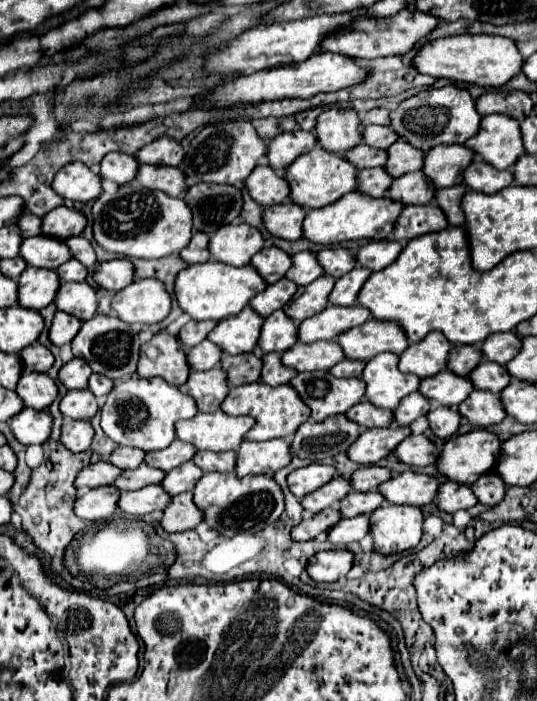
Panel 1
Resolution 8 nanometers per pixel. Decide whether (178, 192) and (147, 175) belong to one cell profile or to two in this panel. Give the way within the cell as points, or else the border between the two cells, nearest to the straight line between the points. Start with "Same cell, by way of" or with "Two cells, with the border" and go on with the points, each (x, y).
Same cell, by way of (161, 185)

